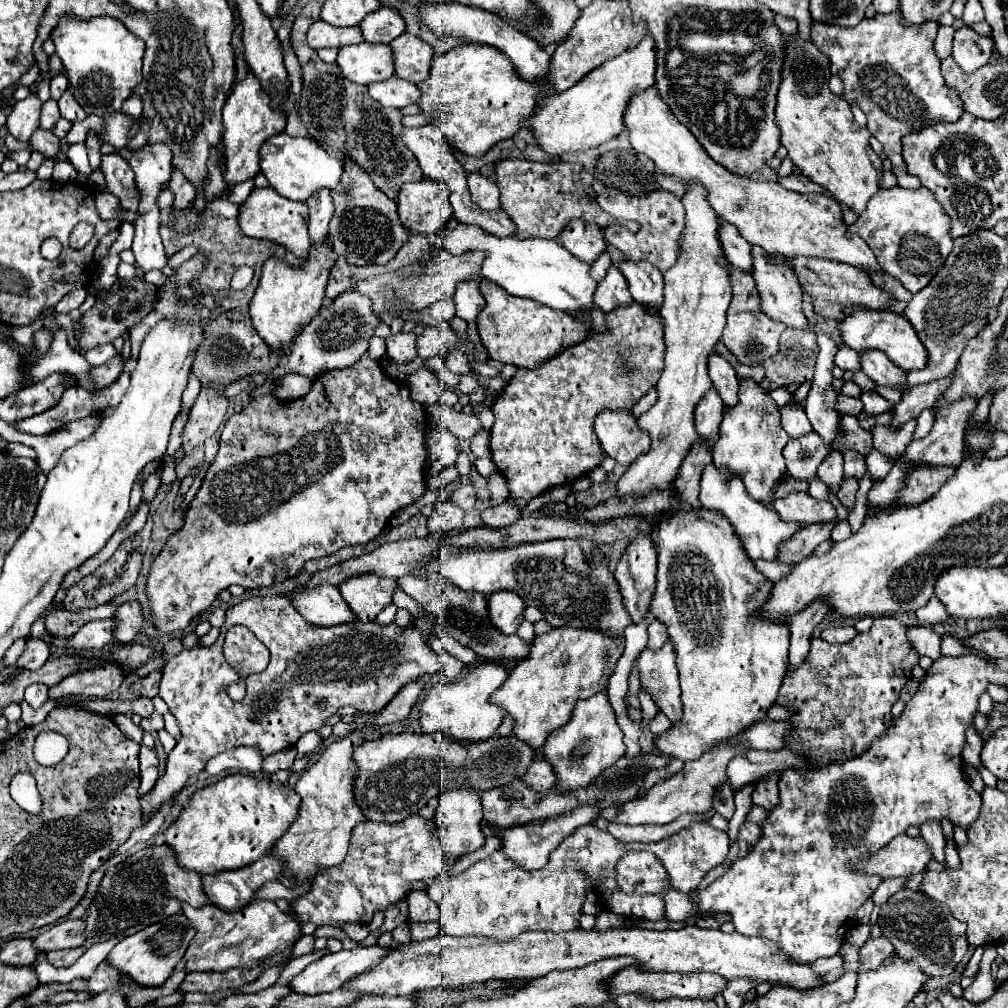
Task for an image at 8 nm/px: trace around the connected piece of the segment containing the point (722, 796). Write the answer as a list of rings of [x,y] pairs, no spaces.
[[[728,780],[716,790],[712,808],[714,808],[720,816],[724,816],[724,818],[728,818],[728,820],[732,818],[732,814],[734,814],[734,790],[732,790],[732,786],[730,786]]]

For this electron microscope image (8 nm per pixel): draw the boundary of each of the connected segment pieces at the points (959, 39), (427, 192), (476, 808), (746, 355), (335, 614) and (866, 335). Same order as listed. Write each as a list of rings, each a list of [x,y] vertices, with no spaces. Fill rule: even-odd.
[[[962,26],[954,32],[954,52],[952,58],[964,72],[974,72],[984,66],[994,50],[994,40],[990,36],[976,34],[972,28]]]
[[[428,178],[404,184],[398,194],[398,214],[410,232],[432,234],[442,230],[452,218],[446,184]]]
[[[446,790],[439,796],[440,802],[434,813],[434,822],[436,822],[436,834],[440,840],[444,852],[452,858],[462,858],[464,854],[470,854],[478,848],[484,846],[484,834],[480,830],[482,822],[482,806],[480,806],[480,792],[478,790]]]
[[[730,266],[730,280],[732,280],[732,302],[728,308],[728,322],[720,342],[738,358],[738,362],[746,366],[760,366],[776,354],[778,338],[786,330],[786,326],[768,318],[766,314],[760,314],[760,296],[752,274],[744,274],[744,270],[736,270]]]
[[[332,584],[316,586],[316,588],[304,588],[300,592],[290,592],[292,604],[296,610],[316,626],[336,626],[344,622],[356,620],[344,598],[340,596],[338,588]]]
[[[854,308],[852,314],[848,314],[842,322],[838,322],[838,330],[842,334],[842,340],[852,346],[854,350],[882,350],[900,370],[922,370],[928,364],[928,352],[924,350],[924,344],[918,342],[918,334],[914,326],[908,322],[906,316],[894,314],[890,310],[866,310],[866,308]]]

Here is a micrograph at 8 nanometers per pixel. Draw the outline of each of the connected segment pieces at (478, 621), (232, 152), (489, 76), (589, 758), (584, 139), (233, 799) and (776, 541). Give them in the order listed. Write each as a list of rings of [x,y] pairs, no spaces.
[[[430,574],[426,578],[418,576],[404,576],[396,580],[400,588],[412,596],[426,612],[438,614],[444,622],[444,628],[450,632],[452,638],[456,638],[462,646],[474,650],[478,656],[486,658],[488,662],[522,662],[530,654],[530,640],[522,640],[518,634],[500,634],[492,624],[488,626],[488,608],[486,608],[486,596],[484,594],[472,594],[466,590],[460,590],[456,584],[446,582],[440,574]]]
[[[250,72],[246,74],[244,80],[240,80],[234,90],[230,92],[224,108],[222,108],[222,118],[224,118],[224,166],[226,170],[220,172],[218,164],[216,164],[216,150],[212,150],[212,158],[208,162],[208,172],[210,172],[210,180],[206,184],[206,200],[216,200],[220,198],[220,194],[226,190],[226,184],[234,186],[238,182],[244,182],[252,176],[256,176],[260,172],[260,146],[280,134],[286,126],[286,114],[282,108],[272,108],[272,96],[268,92],[262,90],[260,80],[256,76],[252,76]]]
[[[462,44],[434,58],[430,76],[420,82],[418,88],[422,90],[422,96],[418,100],[420,112],[428,118],[430,124],[442,128],[446,142],[452,150],[458,150],[468,156],[484,156],[500,140],[512,138],[520,130],[522,120],[532,114],[534,98],[538,96],[536,86],[520,80],[520,76],[514,72],[512,64],[502,52],[482,44]]]
[[[598,692],[588,700],[578,700],[570,722],[554,730],[544,744],[544,758],[554,766],[554,772],[558,776],[556,788],[560,788],[560,792],[588,786],[604,768],[612,766],[624,754],[624,734],[616,722],[616,714],[606,692]]]
[[[644,36],[638,46],[626,50],[624,54],[606,60],[598,68],[594,68],[588,76],[584,76],[576,86],[566,92],[544,98],[538,112],[528,116],[524,124],[532,128],[540,146],[548,154],[564,154],[574,150],[594,148],[624,130],[624,110],[628,102],[640,94],[640,90],[648,90],[656,84],[656,44],[652,36]]]
[[[230,774],[198,790],[178,820],[164,832],[164,844],[176,852],[176,862],[184,870],[198,874],[214,874],[250,866],[264,856],[268,848],[294,822],[300,796],[278,780],[252,778],[246,774]]]
[[[708,464],[702,472],[700,480],[700,504],[710,510],[720,510],[734,526],[736,534],[740,536],[748,556],[752,560],[768,560],[776,562],[780,560],[780,544],[786,542],[786,538],[792,538],[802,526],[796,526],[796,522],[784,522],[776,510],[766,508],[764,504],[752,500],[746,494],[746,488],[740,478],[730,478],[726,470],[718,470],[714,464]]]

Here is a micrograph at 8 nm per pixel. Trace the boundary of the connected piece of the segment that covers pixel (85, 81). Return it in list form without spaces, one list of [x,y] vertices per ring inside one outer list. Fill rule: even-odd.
[[[64,16],[52,30],[50,38],[64,64],[68,88],[86,114],[114,114],[122,108],[124,100],[130,98],[132,88],[142,80],[144,42],[140,42],[140,38],[136,38],[116,18],[100,16],[92,20],[80,20],[74,16]]]

